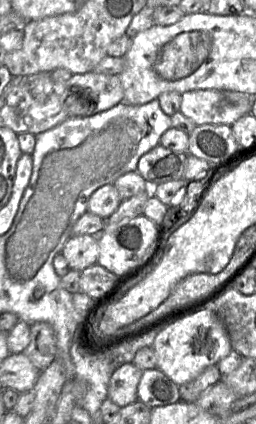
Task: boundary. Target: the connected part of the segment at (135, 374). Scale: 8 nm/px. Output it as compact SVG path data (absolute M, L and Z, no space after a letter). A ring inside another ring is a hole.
M132 362L119 365L110 376L107 397L119 407L137 400L137 387L142 370Z

